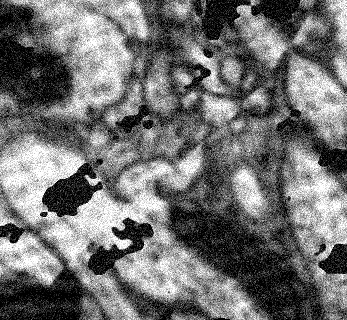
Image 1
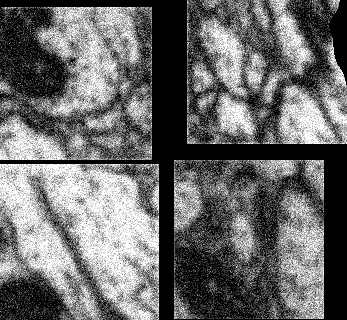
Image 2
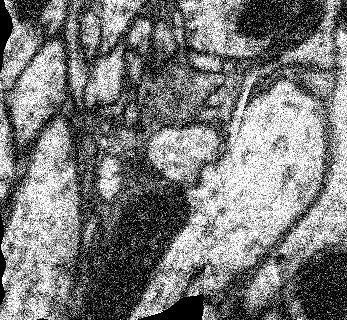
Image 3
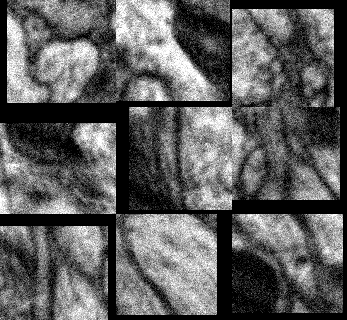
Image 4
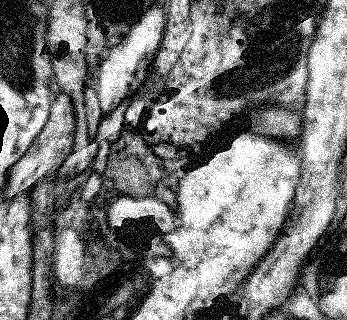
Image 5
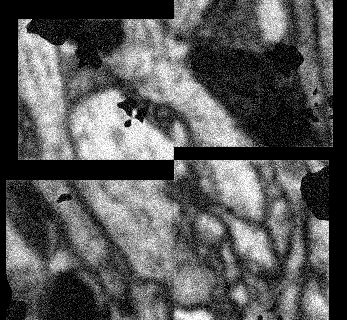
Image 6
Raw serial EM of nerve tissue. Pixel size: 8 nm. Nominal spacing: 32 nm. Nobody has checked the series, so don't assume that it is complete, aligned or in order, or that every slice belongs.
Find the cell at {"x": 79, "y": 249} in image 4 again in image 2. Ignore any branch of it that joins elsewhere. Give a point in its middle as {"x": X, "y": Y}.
{"x": 303, "y": 129}

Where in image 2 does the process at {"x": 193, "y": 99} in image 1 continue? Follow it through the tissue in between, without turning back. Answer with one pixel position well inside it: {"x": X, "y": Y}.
{"x": 205, "y": 103}

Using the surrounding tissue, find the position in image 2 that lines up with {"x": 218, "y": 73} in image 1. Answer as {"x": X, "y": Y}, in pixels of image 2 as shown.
{"x": 243, "y": 69}

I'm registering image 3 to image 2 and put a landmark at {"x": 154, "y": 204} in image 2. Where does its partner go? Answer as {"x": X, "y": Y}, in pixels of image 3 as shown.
{"x": 212, "y": 151}

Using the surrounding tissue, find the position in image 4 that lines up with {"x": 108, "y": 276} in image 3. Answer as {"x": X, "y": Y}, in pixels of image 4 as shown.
{"x": 156, "y": 201}

